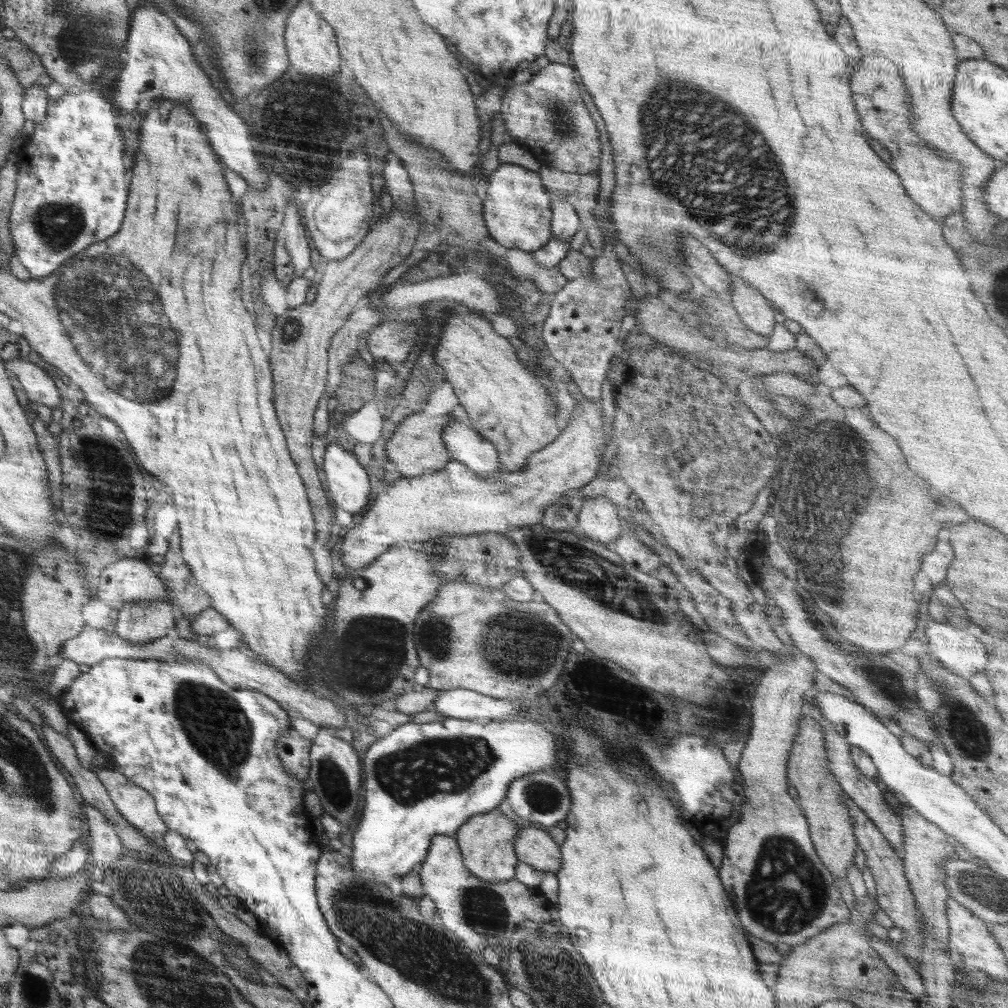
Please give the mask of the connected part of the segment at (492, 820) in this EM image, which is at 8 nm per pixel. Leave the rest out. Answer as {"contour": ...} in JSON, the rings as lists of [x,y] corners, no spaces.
{"contour":[[[498,807],[490,812],[480,813],[470,817],[454,833],[454,837],[466,869],[470,873],[487,881],[507,881],[516,874],[516,864],[521,862],[514,851],[514,840],[521,826],[504,815]]]}

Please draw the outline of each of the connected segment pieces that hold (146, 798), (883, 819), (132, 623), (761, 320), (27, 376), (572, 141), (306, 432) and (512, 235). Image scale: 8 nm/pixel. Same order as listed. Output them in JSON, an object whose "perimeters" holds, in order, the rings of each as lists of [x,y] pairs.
{"perimeters":[[[[101,766],[97,777],[108,791],[117,811],[148,839],[163,837],[169,828],[160,818],[153,796],[116,768]]],[[[808,702],[803,707],[808,716],[814,718],[820,725],[822,725],[822,731],[824,731],[824,741],[826,741],[826,755],[828,755],[828,768],[832,771],[832,775],[836,777],[840,787],[847,794],[849,798],[852,798],[856,803],[856,806],[860,810],[864,811],[864,814],[876,824],[878,830],[884,835],[884,838],[890,842],[890,846],[896,850],[897,854],[901,856],[905,852],[904,839],[903,839],[903,824],[901,823],[901,817],[896,810],[892,810],[892,804],[886,804],[884,796],[882,796],[882,790],[884,788],[882,784],[877,780],[864,776],[856,764],[850,760],[850,745],[841,736],[838,736],[838,732],[834,730],[832,724],[828,723],[819,713],[816,704],[810,704]]],[[[133,602],[125,604],[125,607],[119,610],[113,632],[135,644],[150,644],[154,640],[166,637],[168,629],[174,628],[177,616],[177,611],[167,602]]],[[[732,274],[730,279],[732,279],[732,292],[730,292],[728,302],[732,308],[751,331],[770,337],[776,326],[774,319],[774,315],[778,314],[776,308],[742,278]]],[[[20,357],[7,360],[6,368],[14,374],[29,400],[42,402],[52,409],[61,406],[62,396],[43,368]]],[[[550,62],[528,82],[506,89],[500,114],[513,143],[532,148],[538,156],[548,154],[548,160],[561,172],[592,174],[599,171],[602,144],[594,120],[578,94],[578,80],[570,63]]],[[[392,206],[390,215],[380,216],[378,222],[371,225],[363,242],[346,258],[329,262],[320,282],[315,285],[317,295],[314,301],[288,307],[288,311],[277,316],[276,325],[272,328],[269,363],[274,382],[273,403],[289,454],[305,484],[313,512],[316,539],[324,546],[328,546],[332,534],[332,512],[318,477],[318,468],[312,459],[311,444],[314,440],[315,410],[327,386],[330,338],[343,326],[352,311],[358,308],[363,296],[378,288],[384,275],[410,255],[417,243],[419,227],[420,216],[417,210],[414,210],[414,214],[404,214],[396,206]]],[[[518,164],[501,165],[490,176],[483,200],[483,217],[489,235],[503,247],[534,253],[552,238],[550,199],[538,172]]]]}

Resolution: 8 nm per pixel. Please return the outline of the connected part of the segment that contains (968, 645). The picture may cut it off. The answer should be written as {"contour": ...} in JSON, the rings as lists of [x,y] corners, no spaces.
{"contour":[[[936,622],[926,630],[926,636],[930,640],[930,652],[938,662],[960,678],[970,680],[988,666],[986,648],[964,630]]]}

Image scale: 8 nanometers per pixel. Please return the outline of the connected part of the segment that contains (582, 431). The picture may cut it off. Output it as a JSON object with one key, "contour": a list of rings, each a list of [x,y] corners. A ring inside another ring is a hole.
{"contour":[[[582,396],[578,407],[574,406],[569,416],[568,424],[564,425],[558,438],[542,450],[534,452],[528,458],[526,468],[520,472],[496,472],[498,476],[492,480],[492,478],[484,478],[484,476],[476,474],[462,462],[451,459],[444,468],[436,472],[412,478],[399,478],[394,481],[377,496],[372,506],[365,509],[360,524],[356,524],[354,528],[342,533],[343,543],[340,545],[340,557],[344,566],[343,573],[350,569],[361,569],[368,566],[378,556],[398,543],[426,541],[444,535],[504,533],[517,527],[539,527],[542,518],[544,518],[546,506],[558,502],[568,490],[582,488],[596,476],[602,455],[606,450],[607,445],[604,443],[606,438],[602,429],[604,428],[602,425],[604,414],[601,405]]]}

